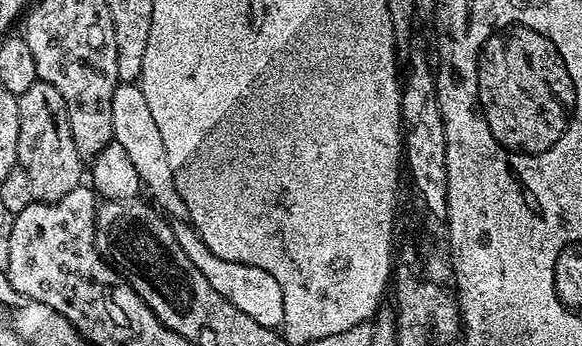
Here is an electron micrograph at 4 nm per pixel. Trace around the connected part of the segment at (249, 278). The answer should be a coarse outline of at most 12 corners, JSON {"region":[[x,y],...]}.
{"region":[[189,222],[177,244],[209,286],[261,326],[282,327],[284,291],[261,267],[218,258]]}

